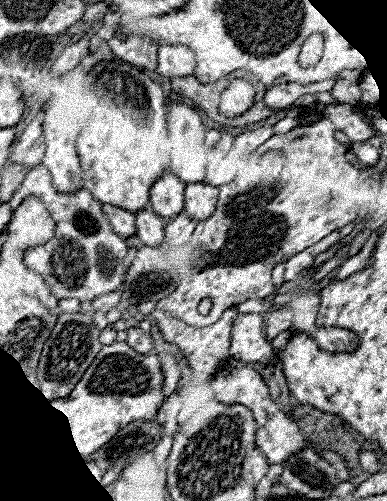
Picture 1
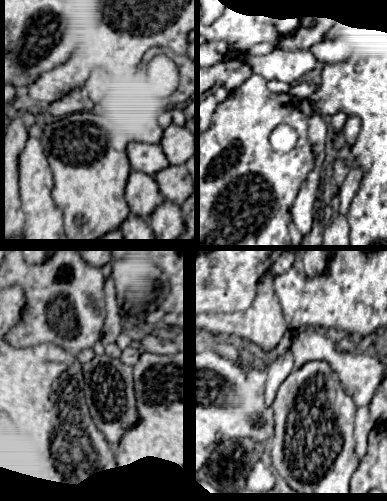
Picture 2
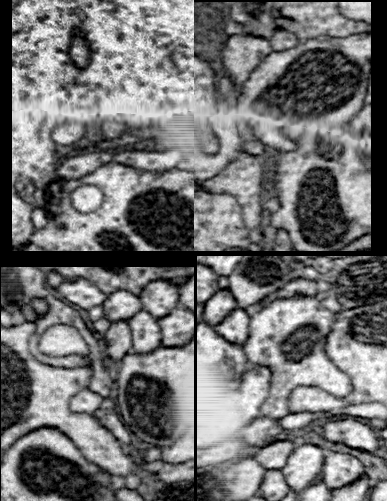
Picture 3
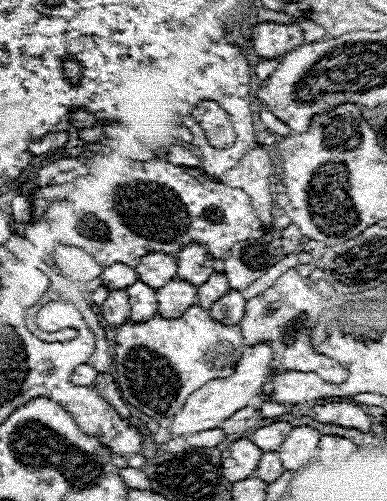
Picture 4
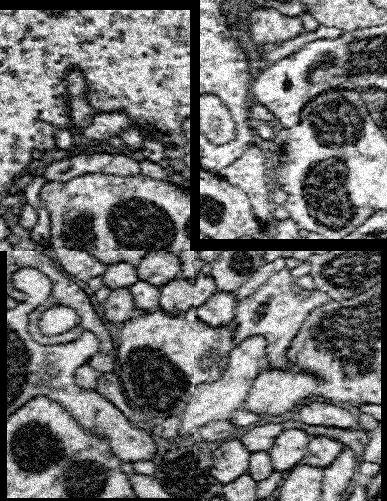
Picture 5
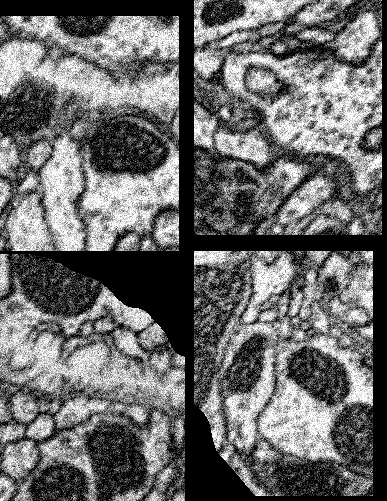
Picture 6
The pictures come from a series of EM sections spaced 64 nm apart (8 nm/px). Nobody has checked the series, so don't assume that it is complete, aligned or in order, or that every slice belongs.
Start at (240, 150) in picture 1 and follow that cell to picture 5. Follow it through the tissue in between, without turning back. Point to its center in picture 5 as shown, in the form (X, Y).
(78, 262)

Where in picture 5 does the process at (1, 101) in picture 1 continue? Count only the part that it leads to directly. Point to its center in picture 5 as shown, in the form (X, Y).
(232, 460)

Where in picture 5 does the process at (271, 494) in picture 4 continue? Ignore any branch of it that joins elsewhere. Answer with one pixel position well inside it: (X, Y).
(267, 487)

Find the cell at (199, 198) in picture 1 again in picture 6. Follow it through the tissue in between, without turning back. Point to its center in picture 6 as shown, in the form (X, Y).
(19, 456)

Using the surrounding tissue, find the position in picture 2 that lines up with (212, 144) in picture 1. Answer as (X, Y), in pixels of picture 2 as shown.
(164, 119)

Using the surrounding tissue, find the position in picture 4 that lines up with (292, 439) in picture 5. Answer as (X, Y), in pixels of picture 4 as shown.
(305, 431)

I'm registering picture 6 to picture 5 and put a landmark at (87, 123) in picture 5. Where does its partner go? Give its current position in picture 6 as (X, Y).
(375, 15)

